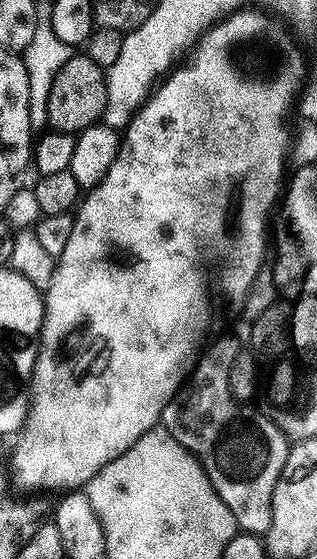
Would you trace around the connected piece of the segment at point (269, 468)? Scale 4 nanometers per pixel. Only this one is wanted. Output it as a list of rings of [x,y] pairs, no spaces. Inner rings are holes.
[[[221,336],[218,340],[210,339],[207,347],[197,357],[197,365],[188,373],[187,379],[167,402],[160,423],[183,445],[203,466],[215,494],[231,510],[238,529],[245,534],[264,534],[271,526],[271,498],[279,482],[279,474],[289,457],[291,441],[273,420],[272,416],[253,406],[242,407],[229,393],[229,375],[231,362],[235,362],[239,351],[237,340],[233,336]]]

